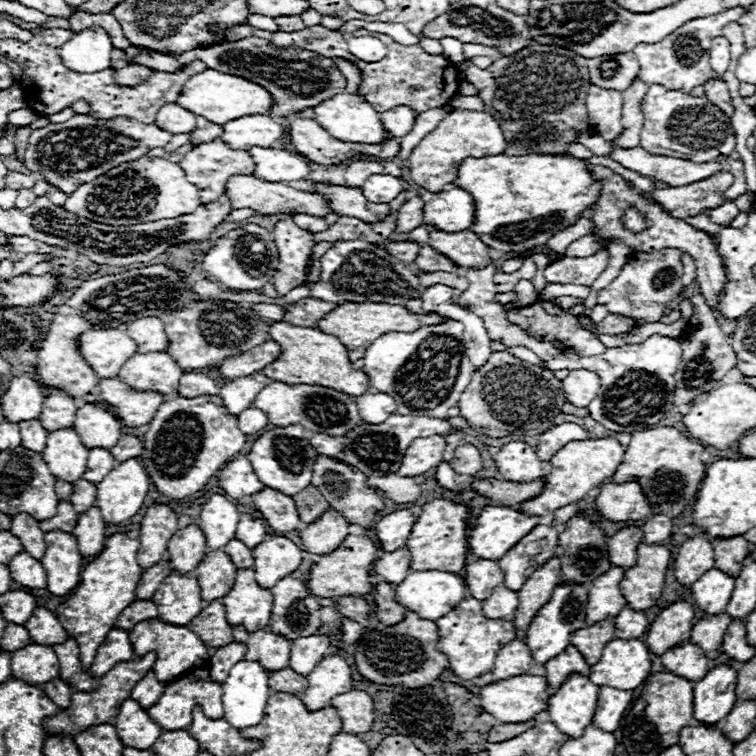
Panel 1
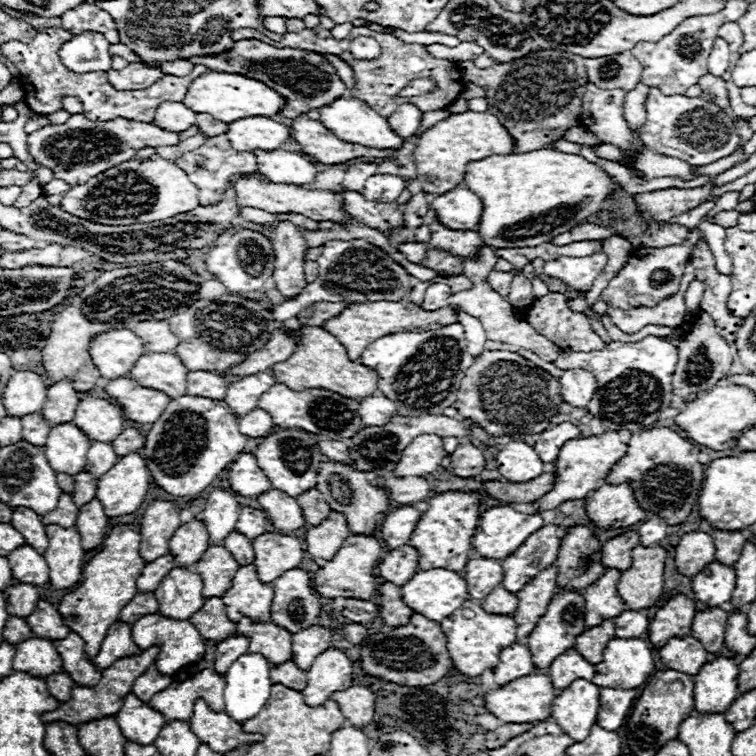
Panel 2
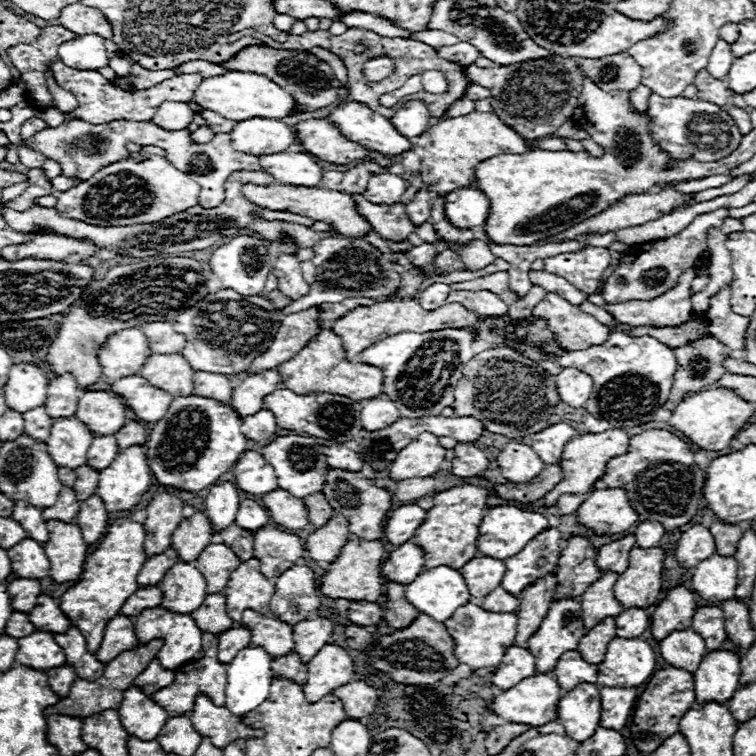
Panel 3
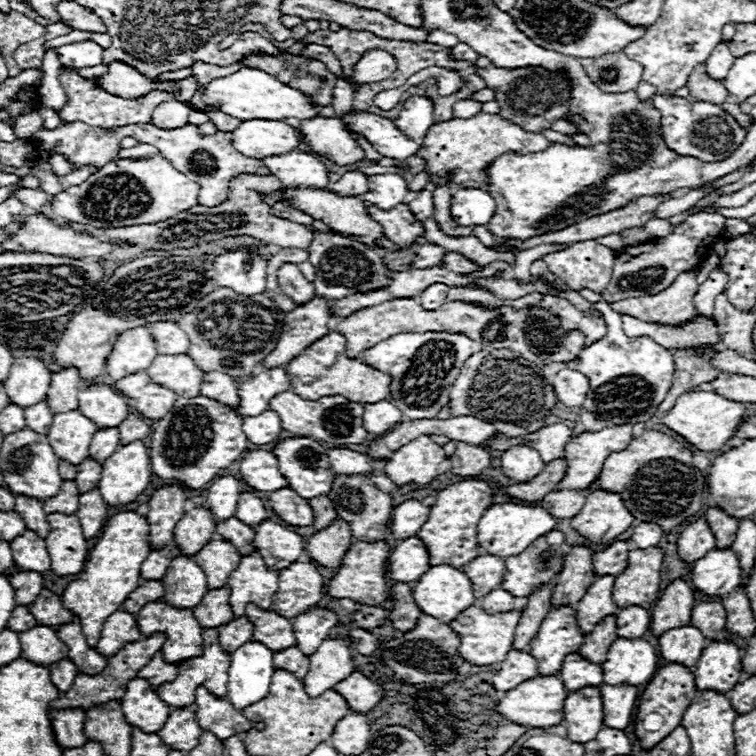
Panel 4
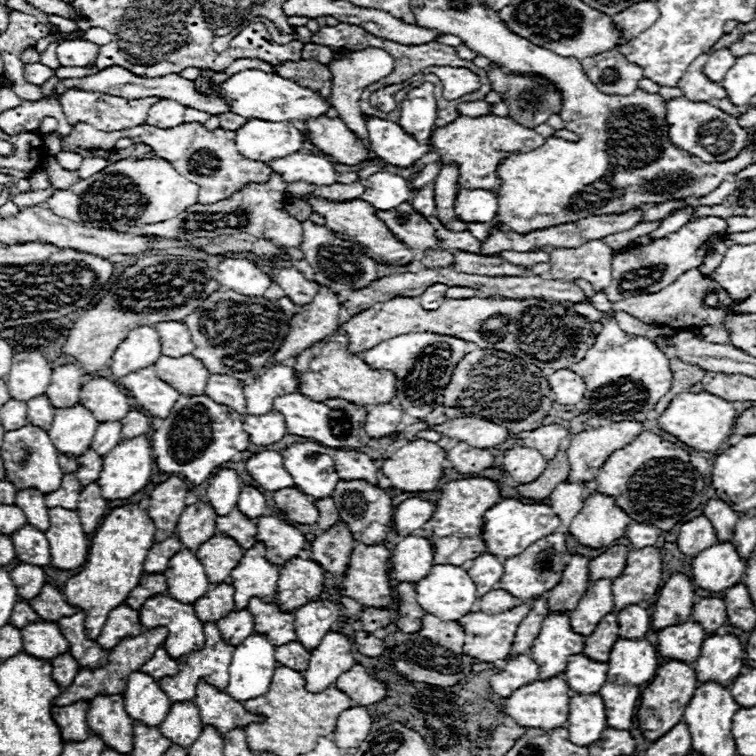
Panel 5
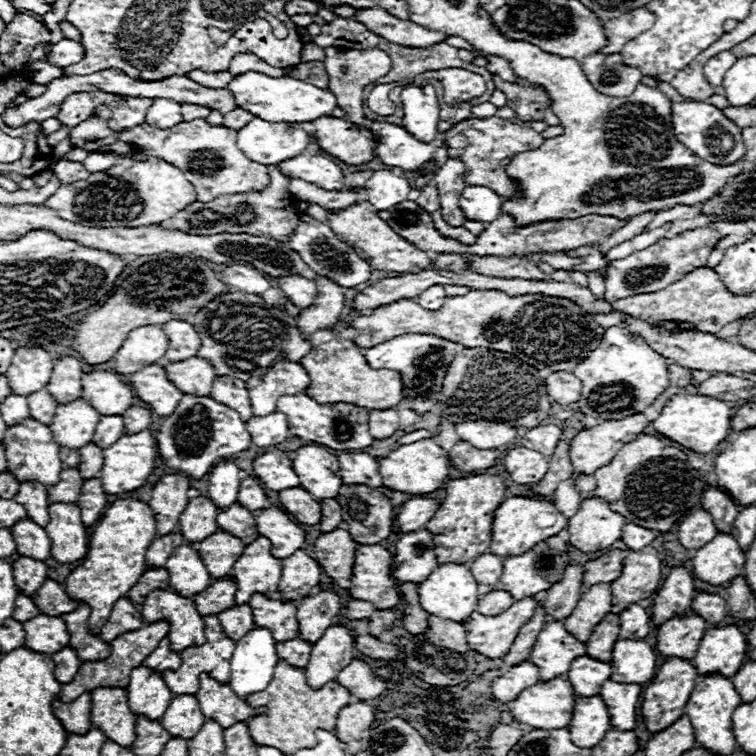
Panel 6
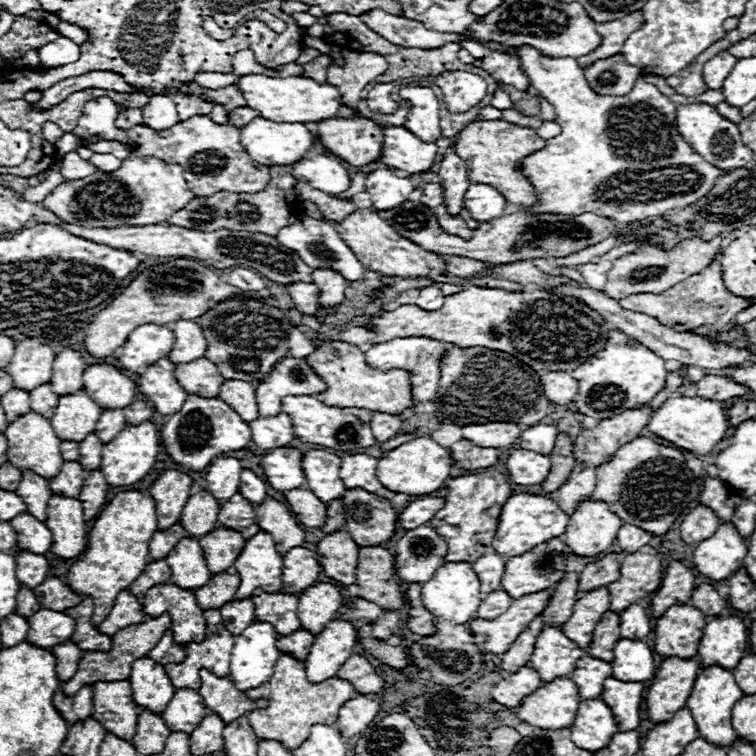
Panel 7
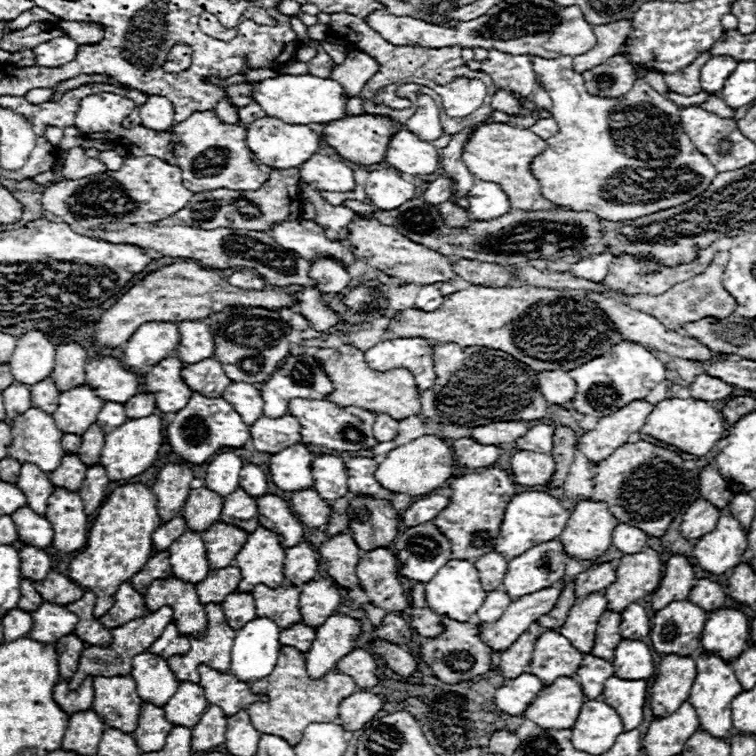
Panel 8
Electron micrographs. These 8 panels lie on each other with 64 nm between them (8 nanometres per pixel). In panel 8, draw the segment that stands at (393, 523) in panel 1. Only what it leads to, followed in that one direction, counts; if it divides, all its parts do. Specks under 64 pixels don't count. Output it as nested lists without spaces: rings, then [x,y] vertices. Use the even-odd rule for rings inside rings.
[[[442,494],[422,496],[420,500],[416,500],[402,514],[402,522],[410,528],[414,524],[422,524],[422,522],[428,522],[428,520],[434,520],[438,516],[438,512],[442,512],[442,508],[446,508],[446,504],[450,504],[450,498],[446,498]]]

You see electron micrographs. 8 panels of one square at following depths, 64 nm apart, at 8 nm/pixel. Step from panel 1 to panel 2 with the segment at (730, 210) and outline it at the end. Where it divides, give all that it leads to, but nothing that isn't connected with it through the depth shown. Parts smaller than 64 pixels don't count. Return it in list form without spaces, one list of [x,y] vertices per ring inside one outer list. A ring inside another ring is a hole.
[[[732,210],[732,212],[720,212],[716,216],[716,224],[720,224],[722,228],[734,228],[738,224],[738,216],[740,214],[736,210]]]

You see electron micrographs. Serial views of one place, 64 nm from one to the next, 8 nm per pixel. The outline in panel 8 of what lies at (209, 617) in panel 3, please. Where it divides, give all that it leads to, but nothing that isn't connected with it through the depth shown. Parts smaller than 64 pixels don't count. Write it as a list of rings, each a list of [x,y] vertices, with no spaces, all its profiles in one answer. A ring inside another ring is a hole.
[[[228,566],[228,568],[216,568],[210,570],[208,576],[196,584],[198,588],[198,598],[202,600],[202,604],[208,602],[224,602],[224,598],[236,590],[238,582],[242,580],[242,574],[236,566]]]

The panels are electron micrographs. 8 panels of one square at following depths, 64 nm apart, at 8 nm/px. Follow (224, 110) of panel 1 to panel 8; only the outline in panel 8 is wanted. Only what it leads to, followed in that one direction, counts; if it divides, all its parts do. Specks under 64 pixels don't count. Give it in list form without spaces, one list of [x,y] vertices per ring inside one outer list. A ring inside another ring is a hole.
[[[280,74],[278,78],[268,78],[256,84],[254,100],[266,108],[268,116],[280,118],[288,124],[328,124],[332,120],[340,120],[346,114],[348,94],[346,90],[332,78],[316,78],[312,74]]]

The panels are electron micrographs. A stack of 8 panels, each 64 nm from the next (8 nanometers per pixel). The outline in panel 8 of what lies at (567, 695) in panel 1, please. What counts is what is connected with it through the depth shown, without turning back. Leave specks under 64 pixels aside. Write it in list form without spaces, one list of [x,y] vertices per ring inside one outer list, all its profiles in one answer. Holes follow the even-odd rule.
[[[586,700],[586,704],[582,706],[582,712],[572,728],[572,744],[574,748],[578,748],[580,752],[588,752],[588,754],[602,754],[606,750],[610,750],[614,746],[614,740],[624,732],[624,724],[620,720],[620,716],[616,714],[616,710],[612,706],[608,706],[602,700]]]

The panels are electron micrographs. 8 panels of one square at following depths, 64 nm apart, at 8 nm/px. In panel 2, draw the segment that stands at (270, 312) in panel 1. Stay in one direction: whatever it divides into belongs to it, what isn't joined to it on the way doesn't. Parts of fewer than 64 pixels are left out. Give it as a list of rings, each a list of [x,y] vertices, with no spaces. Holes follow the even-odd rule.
[[[328,240],[322,246],[322,254],[318,256],[318,280],[308,284],[304,292],[296,300],[288,300],[288,304],[270,306],[274,312],[274,320],[286,320],[306,310],[316,302],[366,302],[366,300],[402,300],[412,290],[412,276],[392,262],[392,258],[380,248],[372,246],[366,240]]]

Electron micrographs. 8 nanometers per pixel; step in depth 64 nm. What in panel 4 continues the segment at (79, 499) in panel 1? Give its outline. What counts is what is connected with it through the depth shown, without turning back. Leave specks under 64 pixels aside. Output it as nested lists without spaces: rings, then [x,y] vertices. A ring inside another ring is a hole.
[[[84,458],[82,464],[78,464],[78,472],[76,472],[76,484],[78,484],[78,490],[80,492],[88,492],[92,486],[98,484],[100,480],[100,470],[102,470],[102,464],[96,462],[94,458]]]

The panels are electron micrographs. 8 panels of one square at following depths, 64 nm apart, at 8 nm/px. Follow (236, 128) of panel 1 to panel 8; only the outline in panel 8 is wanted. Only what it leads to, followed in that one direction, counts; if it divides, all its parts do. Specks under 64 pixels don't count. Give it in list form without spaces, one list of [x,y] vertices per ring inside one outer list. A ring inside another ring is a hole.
[[[262,118],[254,120],[248,124],[246,130],[246,144],[248,148],[262,160],[262,164],[278,170],[288,170],[288,168],[300,168],[306,160],[310,160],[312,154],[318,152],[322,138],[310,130],[308,126],[302,124],[286,124],[280,118]]]

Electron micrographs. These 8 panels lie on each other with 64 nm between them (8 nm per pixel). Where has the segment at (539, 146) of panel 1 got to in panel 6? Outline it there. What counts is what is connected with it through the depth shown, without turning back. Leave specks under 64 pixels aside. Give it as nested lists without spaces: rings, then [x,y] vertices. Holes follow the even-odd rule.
[[[494,76],[494,84],[498,90],[502,90],[508,98],[508,106],[516,112],[520,122],[526,120],[542,120],[544,110],[552,104],[550,98],[542,88],[536,86],[520,86],[504,82],[502,78]]]

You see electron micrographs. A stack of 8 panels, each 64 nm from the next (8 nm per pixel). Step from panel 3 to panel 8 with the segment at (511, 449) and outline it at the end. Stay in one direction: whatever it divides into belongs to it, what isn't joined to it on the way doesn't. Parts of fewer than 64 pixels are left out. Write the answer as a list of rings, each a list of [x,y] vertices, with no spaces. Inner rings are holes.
[[[520,450],[512,456],[512,478],[522,486],[546,486],[556,470],[556,462],[550,454]]]

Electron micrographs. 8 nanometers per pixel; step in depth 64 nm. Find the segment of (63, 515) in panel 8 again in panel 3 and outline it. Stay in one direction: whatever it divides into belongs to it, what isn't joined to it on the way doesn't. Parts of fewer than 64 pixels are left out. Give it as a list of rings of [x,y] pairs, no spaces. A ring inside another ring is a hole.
[[[48,520],[50,538],[46,542],[46,556],[50,560],[50,576],[56,582],[78,580],[86,560],[86,542],[74,522]]]

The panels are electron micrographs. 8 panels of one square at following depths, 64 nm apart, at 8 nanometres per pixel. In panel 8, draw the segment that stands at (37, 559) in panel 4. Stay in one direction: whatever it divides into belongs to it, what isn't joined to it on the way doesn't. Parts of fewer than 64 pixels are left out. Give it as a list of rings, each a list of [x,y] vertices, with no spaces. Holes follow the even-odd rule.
[[[22,506],[12,514],[18,528],[18,538],[22,544],[34,544],[38,548],[48,548],[52,544],[52,526],[46,516],[36,514],[30,506]]]

